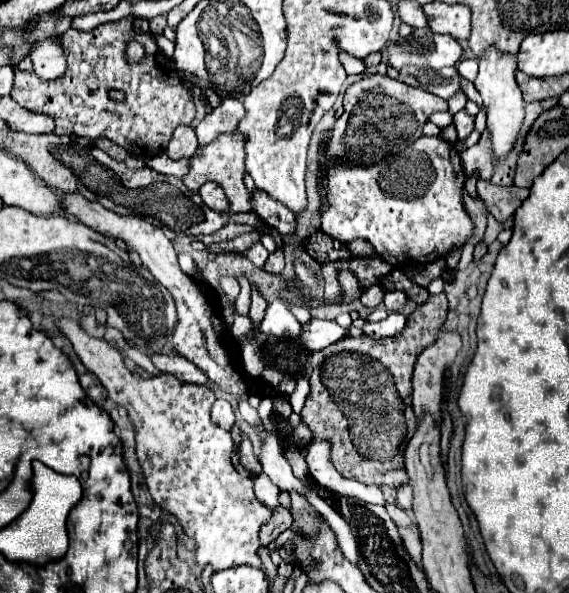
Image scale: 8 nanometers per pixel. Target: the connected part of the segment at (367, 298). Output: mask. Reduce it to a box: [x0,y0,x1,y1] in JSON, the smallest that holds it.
[359,284,385,308]

